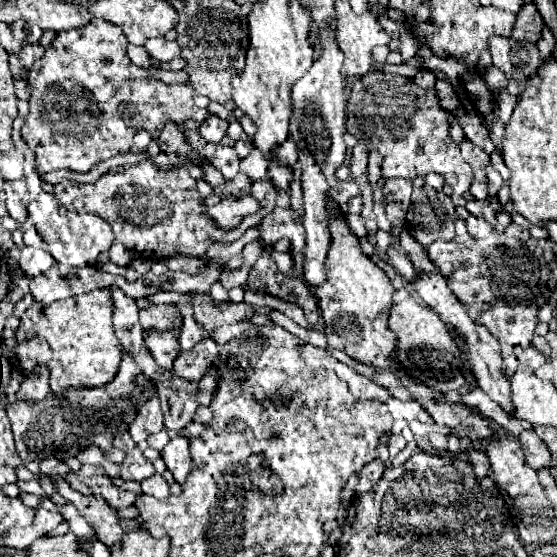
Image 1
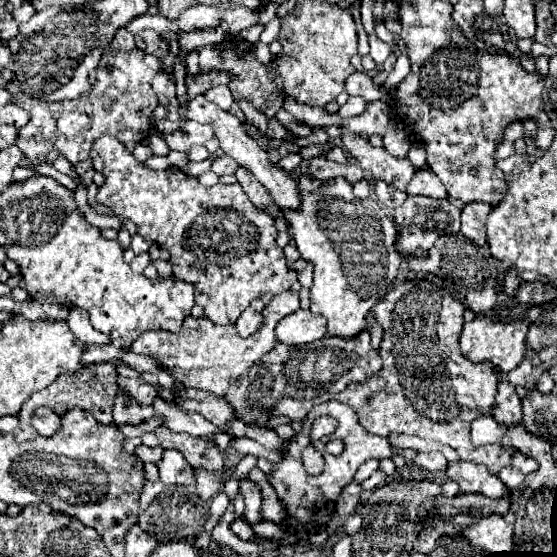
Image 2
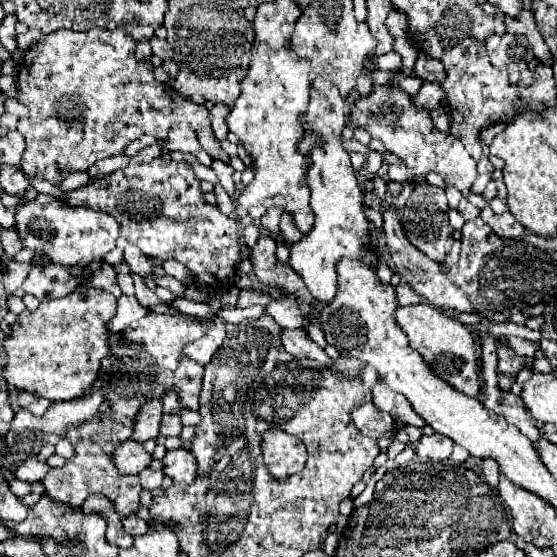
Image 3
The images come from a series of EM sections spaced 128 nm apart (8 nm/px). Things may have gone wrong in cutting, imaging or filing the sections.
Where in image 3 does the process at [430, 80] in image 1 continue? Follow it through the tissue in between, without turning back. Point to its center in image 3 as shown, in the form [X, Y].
[411, 84]

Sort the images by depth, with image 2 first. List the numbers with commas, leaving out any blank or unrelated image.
2, 3, 1

